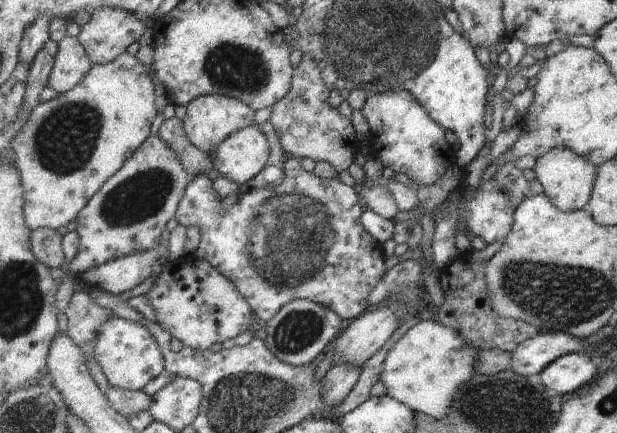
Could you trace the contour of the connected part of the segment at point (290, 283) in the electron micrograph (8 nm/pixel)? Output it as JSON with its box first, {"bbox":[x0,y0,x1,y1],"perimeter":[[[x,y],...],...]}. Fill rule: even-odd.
{"bbox":[176,157,386,324],"perimeter":[[[289,157],[288,163],[286,163],[286,167],[284,167],[284,172],[287,174],[280,187],[276,187],[276,189],[248,189],[247,192],[238,195],[237,202],[229,209],[226,209],[226,207],[222,205],[222,199],[220,199],[216,191],[215,182],[212,182],[212,179],[208,177],[206,172],[200,173],[200,175],[192,175],[183,201],[180,202],[176,219],[178,223],[187,228],[194,226],[200,229],[200,233],[202,233],[201,244],[196,251],[196,255],[200,259],[208,260],[214,267],[218,268],[228,279],[231,279],[236,284],[240,293],[248,300],[248,303],[251,303],[252,309],[255,311],[260,323],[270,322],[271,319],[274,319],[276,314],[291,301],[296,299],[310,299],[310,301],[329,307],[349,324],[371,308],[368,304],[370,291],[372,291],[372,289],[384,279],[384,275],[386,275],[384,253],[378,251],[378,249],[380,249],[380,243],[378,243],[375,236],[368,233],[367,228],[364,227],[361,220],[363,212],[366,210],[364,201],[356,190],[357,186],[350,187],[350,185],[345,185],[338,178],[320,179],[320,176],[314,175],[313,171],[309,172],[302,169],[302,163],[299,158]]]}

